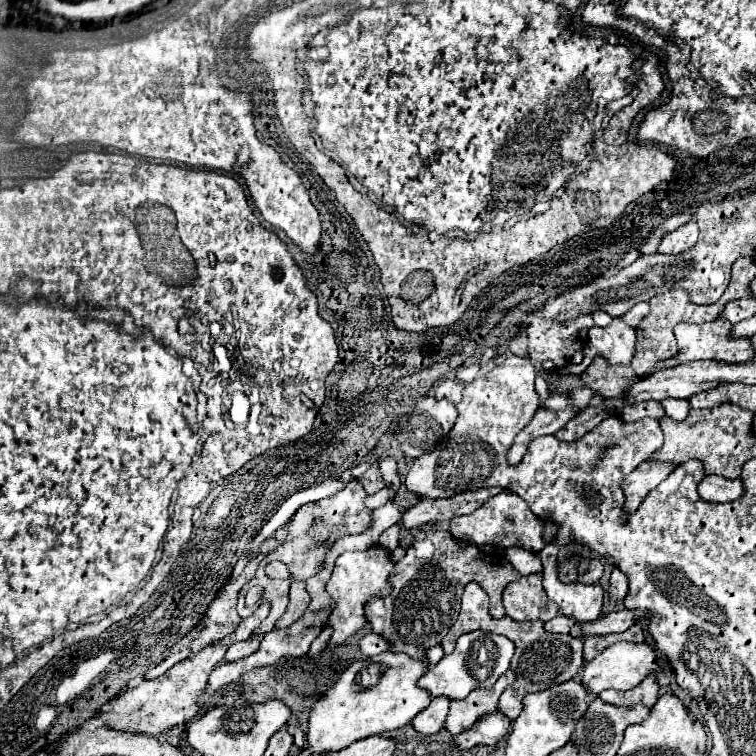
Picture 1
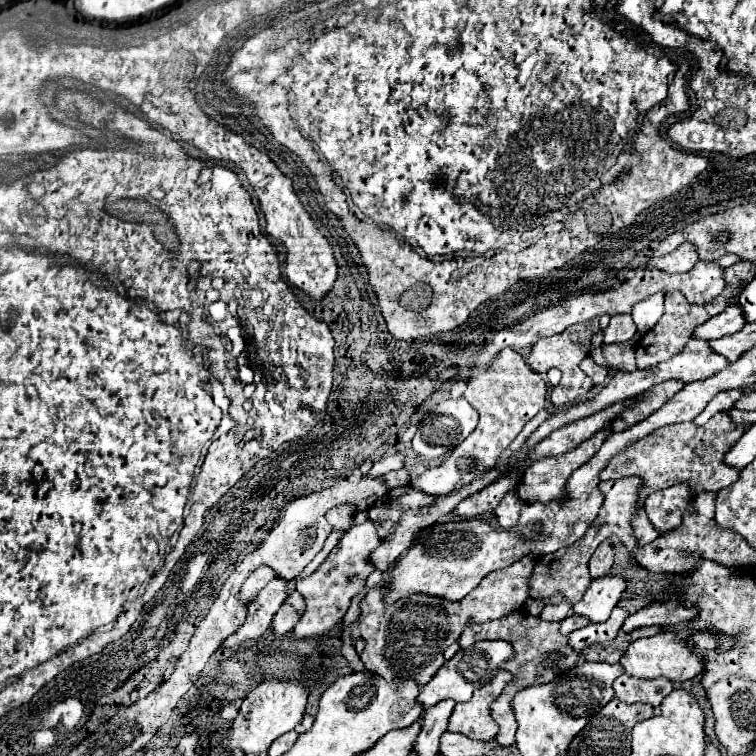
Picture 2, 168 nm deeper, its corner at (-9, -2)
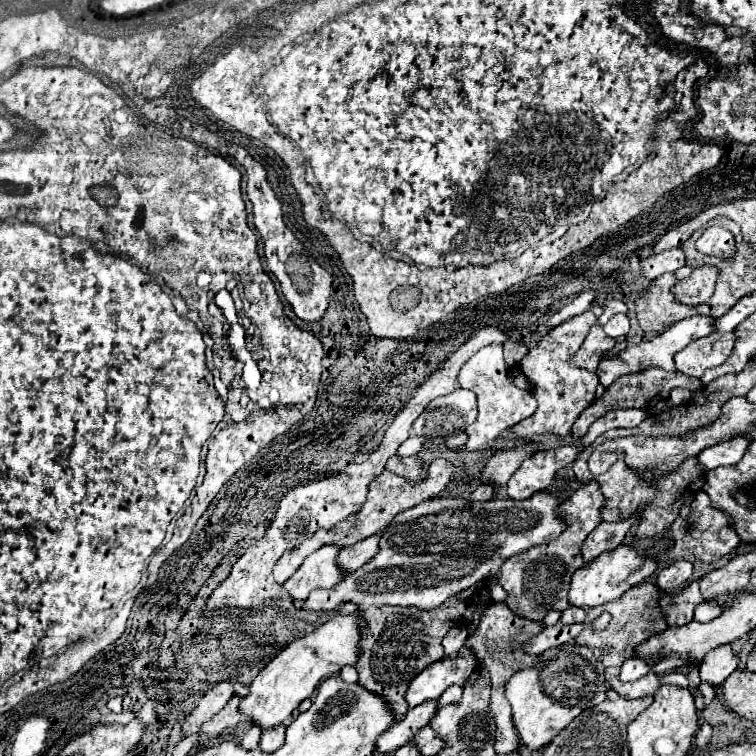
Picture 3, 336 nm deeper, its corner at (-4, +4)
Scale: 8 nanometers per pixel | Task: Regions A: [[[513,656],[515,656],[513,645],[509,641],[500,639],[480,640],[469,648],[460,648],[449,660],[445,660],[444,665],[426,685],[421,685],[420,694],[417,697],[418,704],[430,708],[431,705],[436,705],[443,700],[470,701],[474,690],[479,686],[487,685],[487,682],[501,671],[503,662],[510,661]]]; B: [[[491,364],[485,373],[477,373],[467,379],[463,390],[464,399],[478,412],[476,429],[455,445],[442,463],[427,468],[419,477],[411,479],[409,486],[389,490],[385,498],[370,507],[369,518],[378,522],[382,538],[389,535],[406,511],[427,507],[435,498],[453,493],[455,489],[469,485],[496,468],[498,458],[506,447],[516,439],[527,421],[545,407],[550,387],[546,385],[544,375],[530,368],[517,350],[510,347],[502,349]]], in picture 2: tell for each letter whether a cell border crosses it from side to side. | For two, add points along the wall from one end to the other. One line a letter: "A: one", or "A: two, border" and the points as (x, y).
A: one
B: two, border (409, 486), (411, 485), (427, 495), (435, 497)

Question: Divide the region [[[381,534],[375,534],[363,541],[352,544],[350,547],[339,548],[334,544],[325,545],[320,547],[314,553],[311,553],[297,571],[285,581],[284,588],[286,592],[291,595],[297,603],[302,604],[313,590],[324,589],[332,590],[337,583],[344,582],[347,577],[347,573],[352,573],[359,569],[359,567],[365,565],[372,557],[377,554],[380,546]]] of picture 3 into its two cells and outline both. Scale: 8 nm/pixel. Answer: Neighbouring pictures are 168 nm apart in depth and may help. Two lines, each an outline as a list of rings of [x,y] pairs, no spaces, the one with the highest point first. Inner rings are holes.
[[[375,534],[350,547],[341,548],[336,557],[337,567],[341,568],[341,572],[344,573],[356,571],[377,554],[380,539],[381,534]]]
[[[330,544],[306,557],[297,571],[285,581],[284,588],[290,597],[302,604],[313,590],[332,590],[337,583],[344,582],[347,573],[341,572],[336,564],[339,551],[341,548]]]

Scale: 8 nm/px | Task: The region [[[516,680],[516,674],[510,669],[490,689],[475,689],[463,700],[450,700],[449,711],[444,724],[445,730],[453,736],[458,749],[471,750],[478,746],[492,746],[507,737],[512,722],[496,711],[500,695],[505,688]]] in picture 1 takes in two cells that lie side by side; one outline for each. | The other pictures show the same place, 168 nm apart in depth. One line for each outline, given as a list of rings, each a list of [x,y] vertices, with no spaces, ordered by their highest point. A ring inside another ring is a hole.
[[[510,668],[490,689],[475,689],[463,700],[450,700],[445,730],[455,736],[475,726],[481,717],[496,711],[500,695],[515,680],[516,674]]]
[[[493,711],[475,723],[463,733],[453,736],[453,741],[458,749],[471,750],[478,746],[492,746],[500,739],[507,737],[512,722],[505,715]]]

